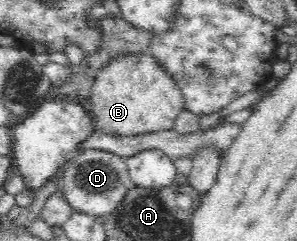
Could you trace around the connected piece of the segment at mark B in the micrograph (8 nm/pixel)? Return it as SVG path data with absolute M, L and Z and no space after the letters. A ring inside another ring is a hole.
M148 53L113 58L97 73L86 104L93 119L94 130L116 137L150 135L170 130L178 114L185 109L182 91L178 89L176 80Z

